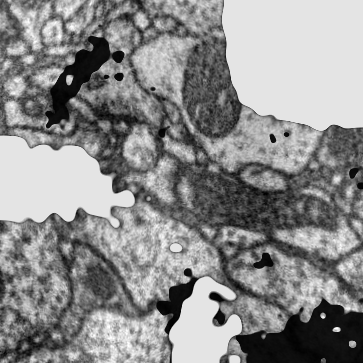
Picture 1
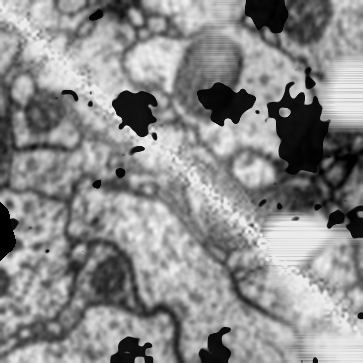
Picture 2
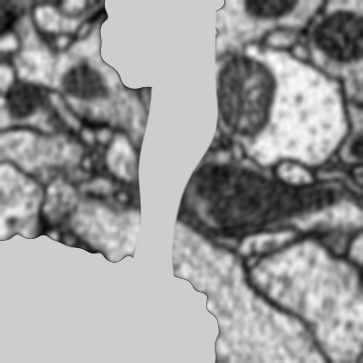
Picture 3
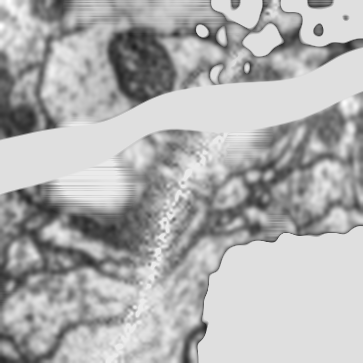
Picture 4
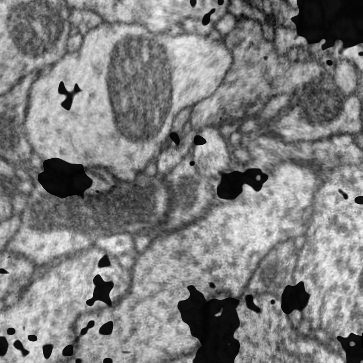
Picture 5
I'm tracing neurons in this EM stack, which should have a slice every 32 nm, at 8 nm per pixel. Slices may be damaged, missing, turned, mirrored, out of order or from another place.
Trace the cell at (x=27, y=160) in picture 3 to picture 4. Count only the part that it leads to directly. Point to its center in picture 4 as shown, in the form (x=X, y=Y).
(x=302, y=195)

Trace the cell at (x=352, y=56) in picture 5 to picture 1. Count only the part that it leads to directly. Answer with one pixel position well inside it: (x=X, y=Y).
(x=9, y=65)

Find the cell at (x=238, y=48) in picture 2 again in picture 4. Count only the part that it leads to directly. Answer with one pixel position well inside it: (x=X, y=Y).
(x=107, y=79)

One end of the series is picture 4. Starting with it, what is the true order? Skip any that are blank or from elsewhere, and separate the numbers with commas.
4, 3, 2, 1, 5

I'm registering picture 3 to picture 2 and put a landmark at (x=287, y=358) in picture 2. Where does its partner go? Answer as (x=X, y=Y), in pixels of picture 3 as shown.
(x=292, y=350)

